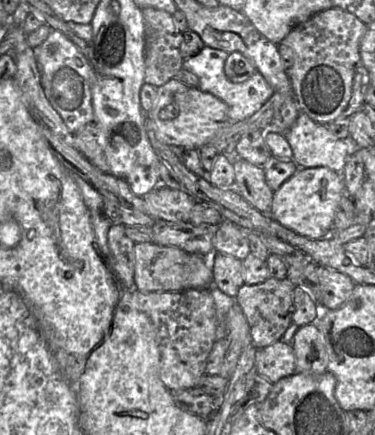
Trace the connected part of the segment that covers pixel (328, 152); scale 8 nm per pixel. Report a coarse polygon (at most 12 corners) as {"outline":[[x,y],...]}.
{"outline":[[301,112],[284,136],[299,168],[342,174],[357,148]]}

